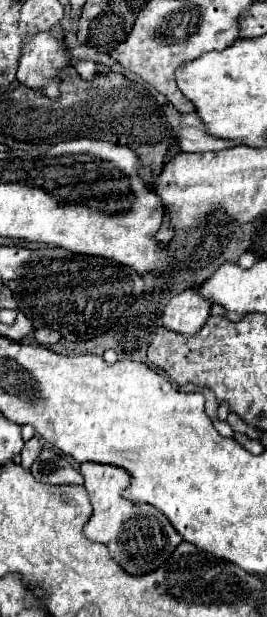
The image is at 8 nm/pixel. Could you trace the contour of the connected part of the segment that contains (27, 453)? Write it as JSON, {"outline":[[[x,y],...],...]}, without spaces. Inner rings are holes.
{"outline":[[[38,438],[28,440],[28,442],[24,444],[24,448],[22,448],[22,466],[24,466],[24,468],[30,468],[32,462],[38,458],[40,450],[42,450],[42,446],[40,446]]]}

